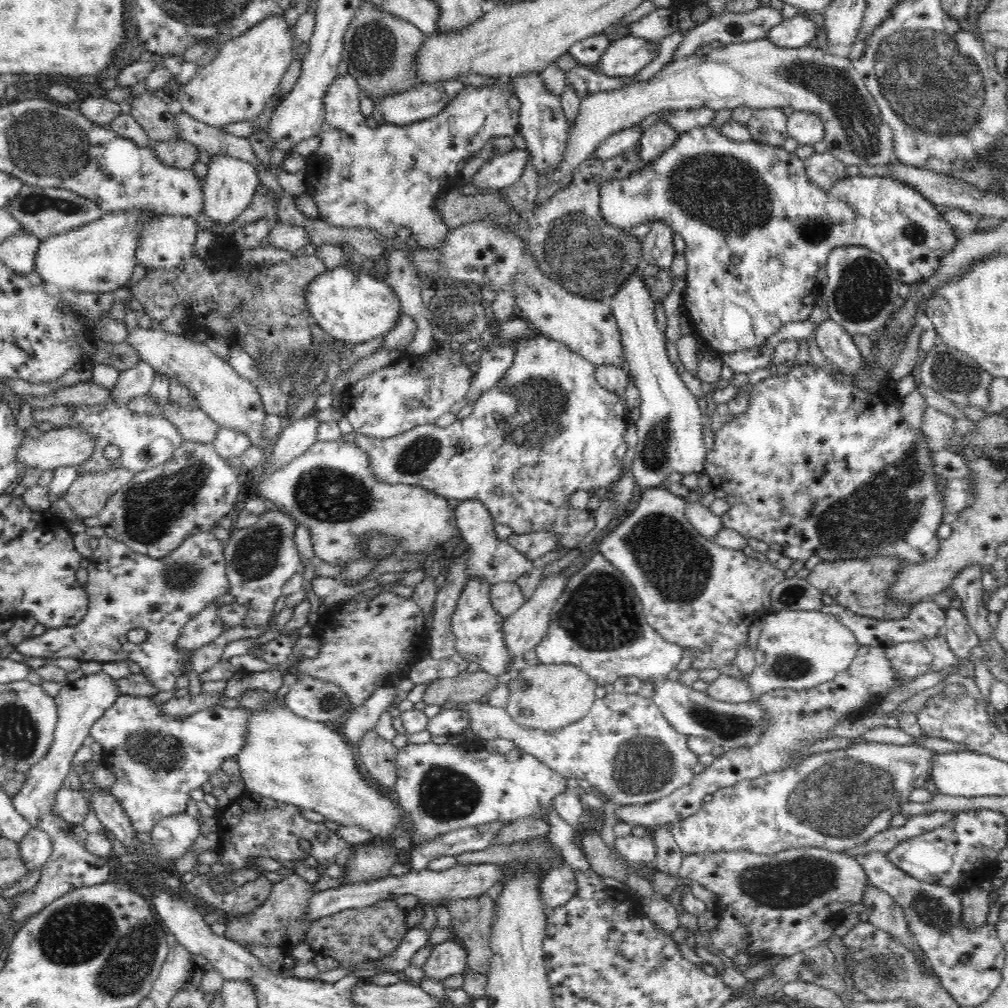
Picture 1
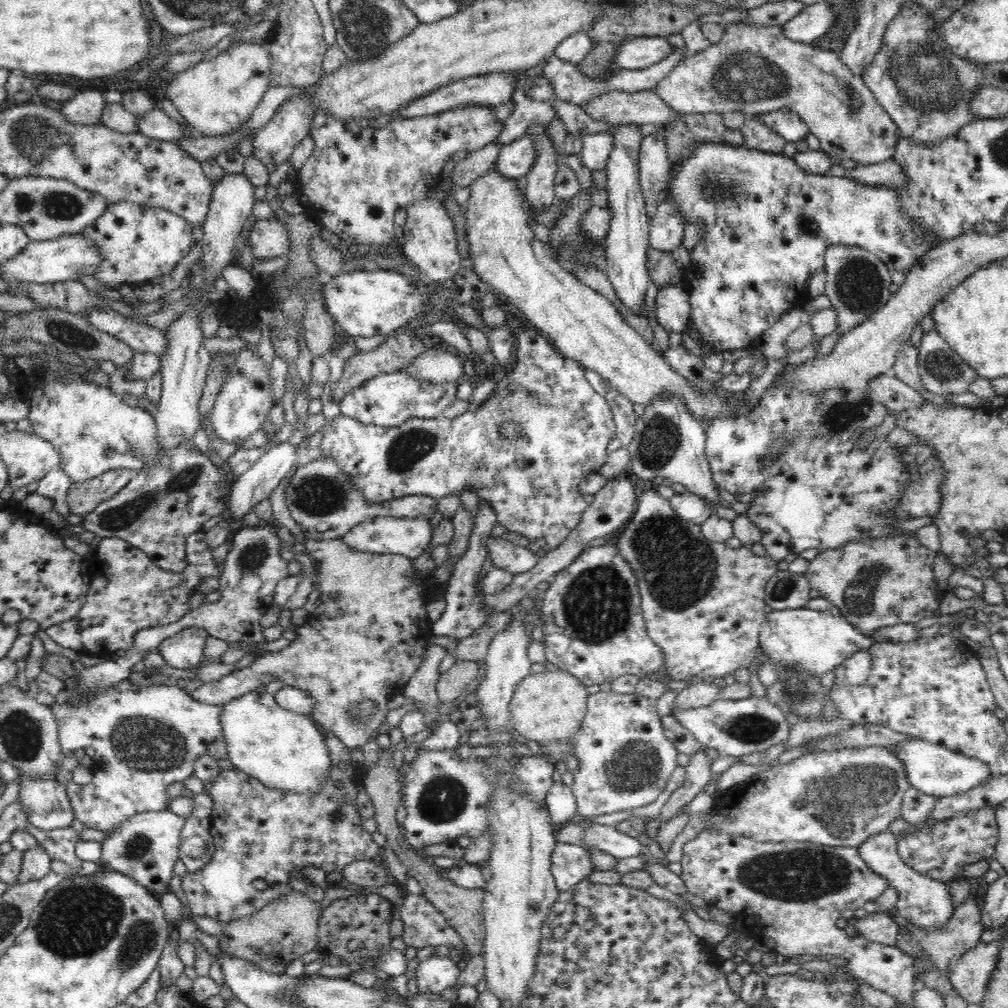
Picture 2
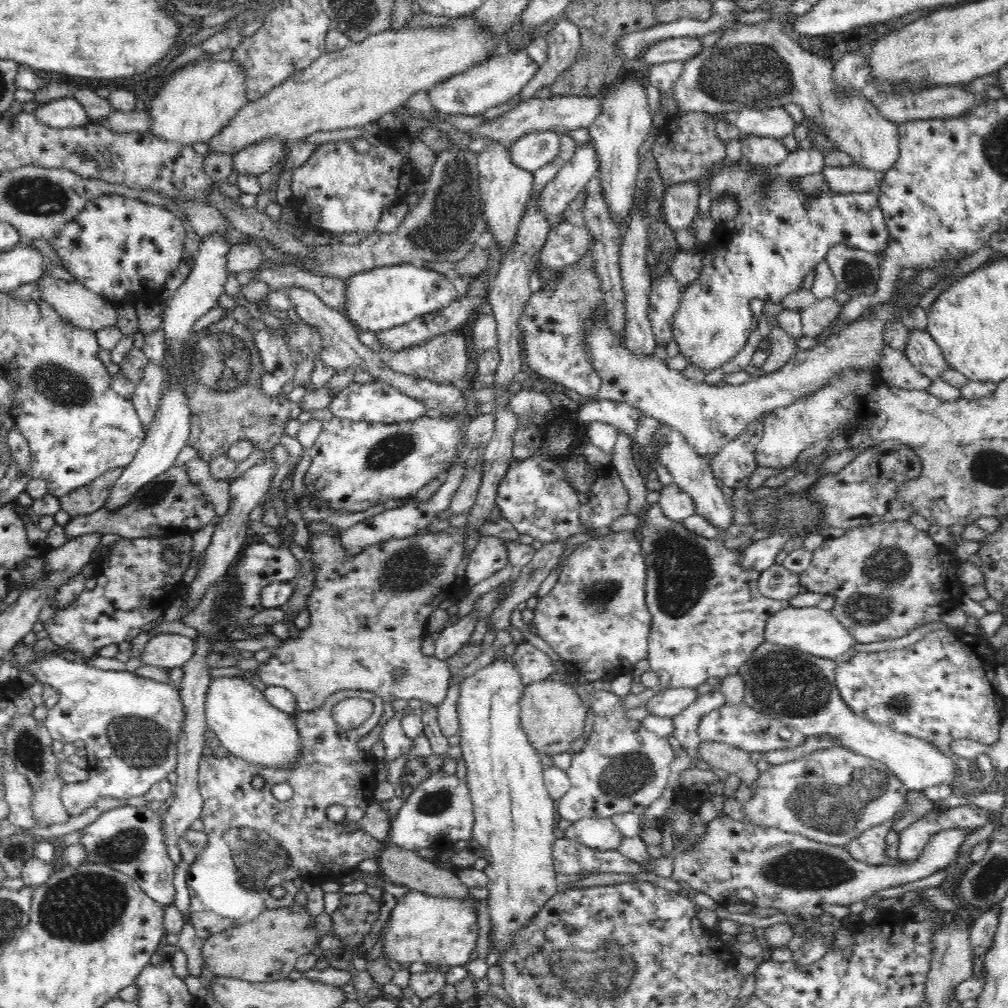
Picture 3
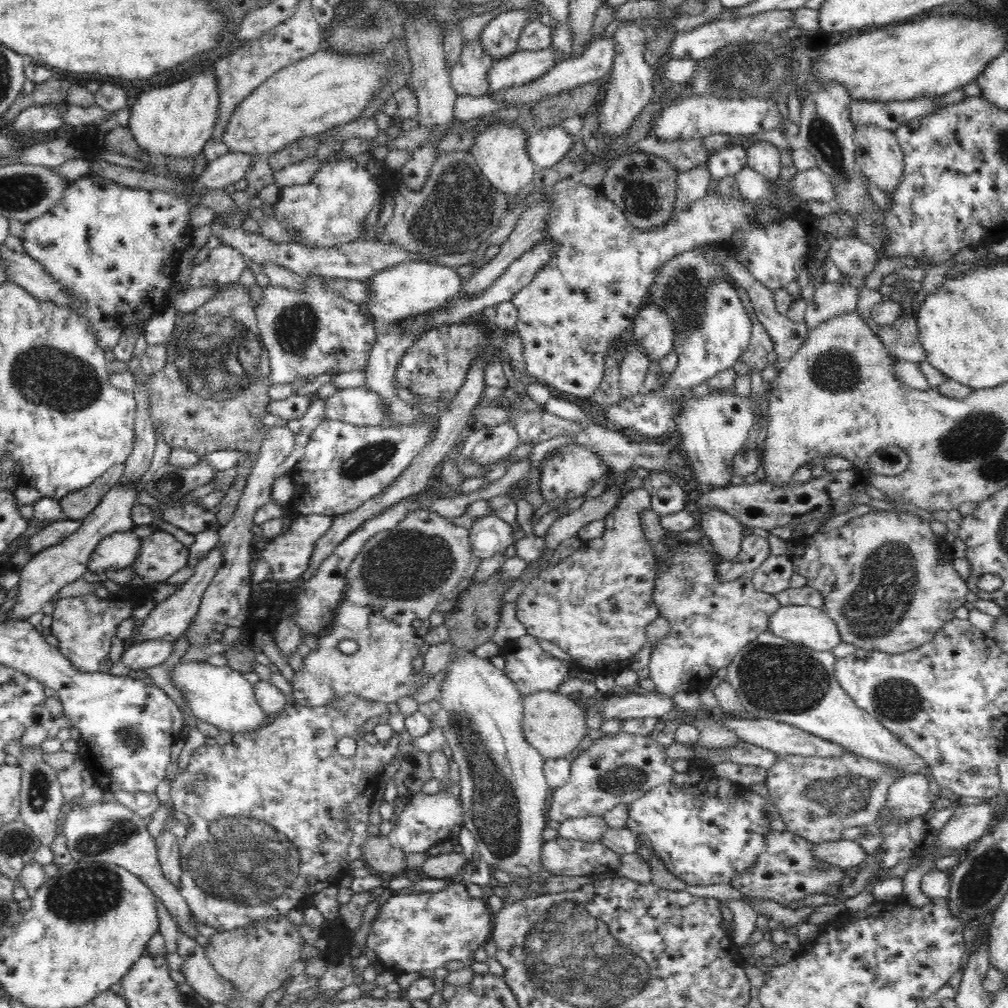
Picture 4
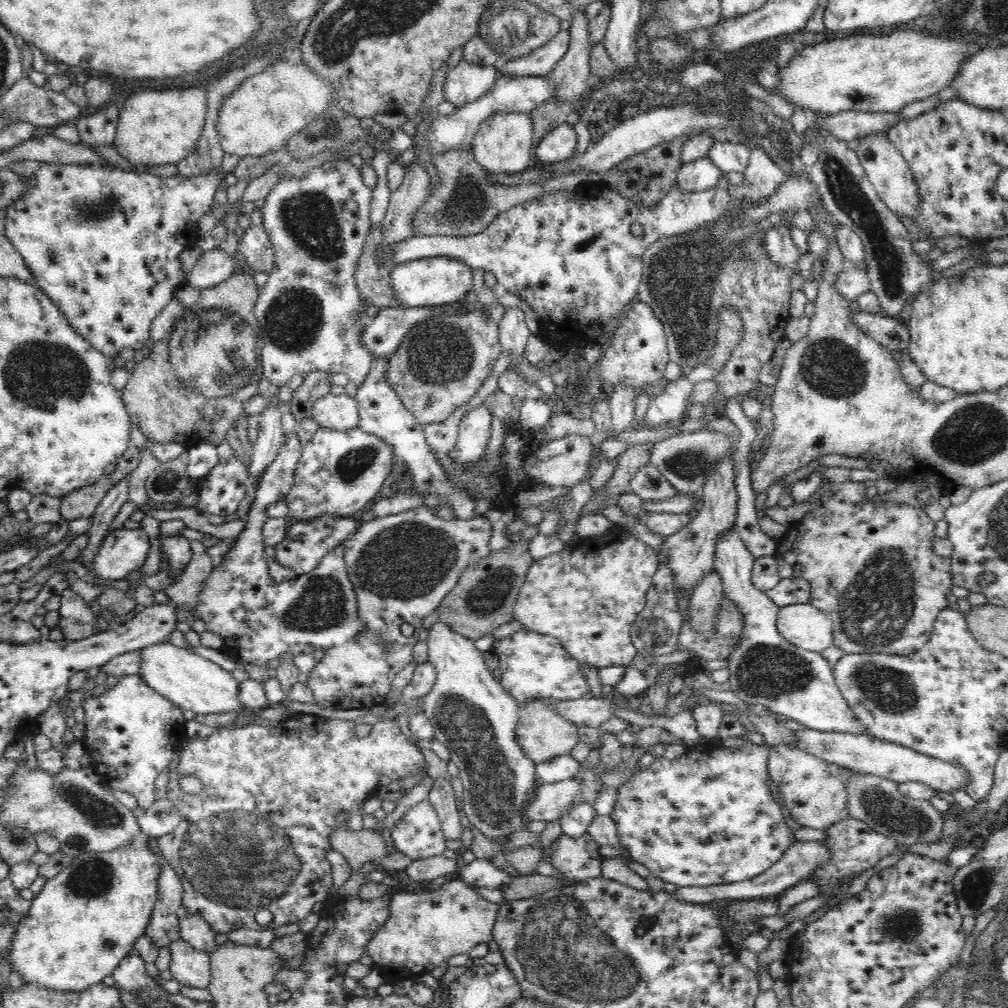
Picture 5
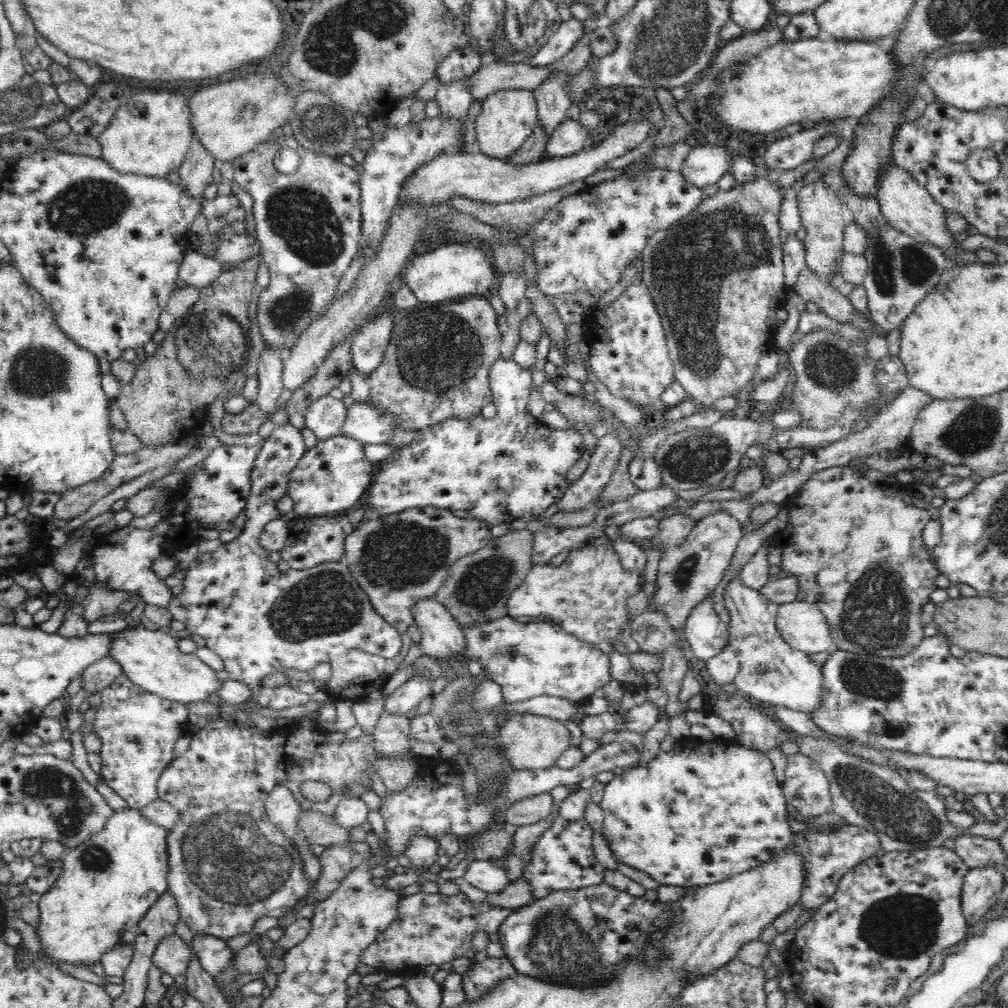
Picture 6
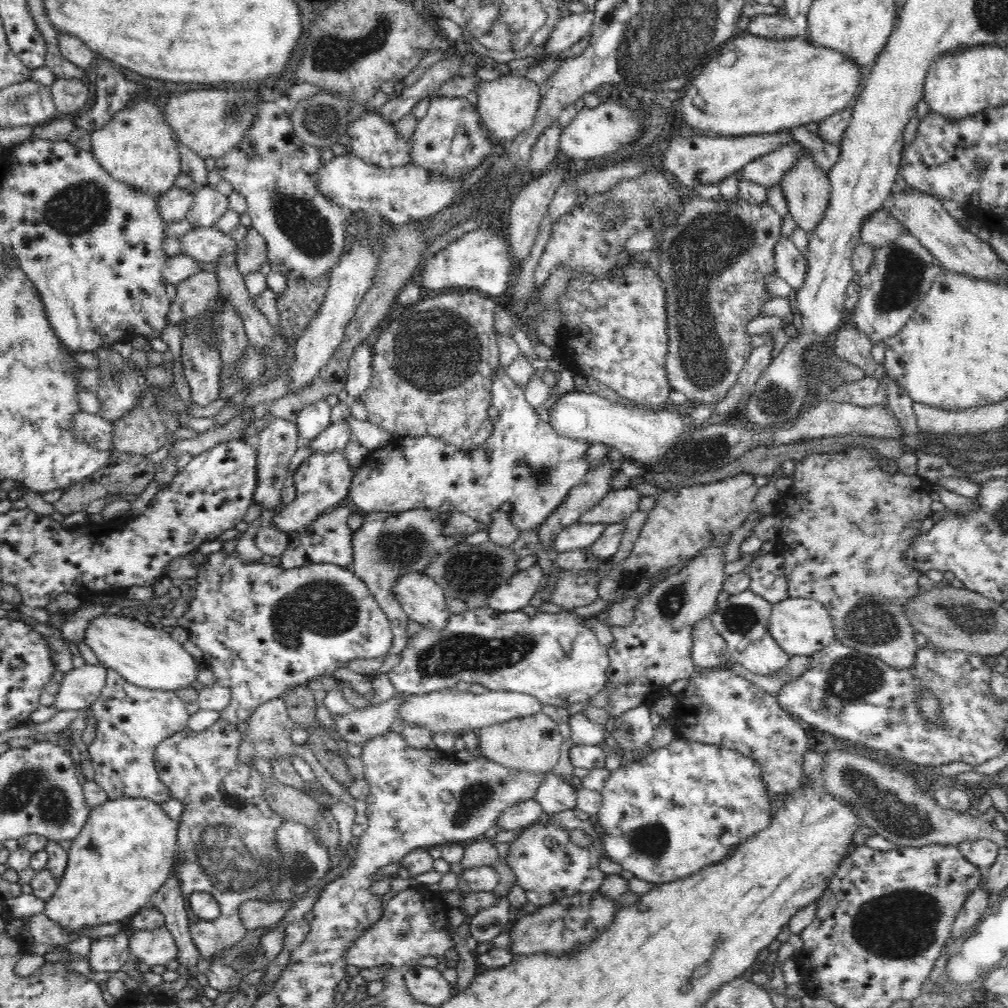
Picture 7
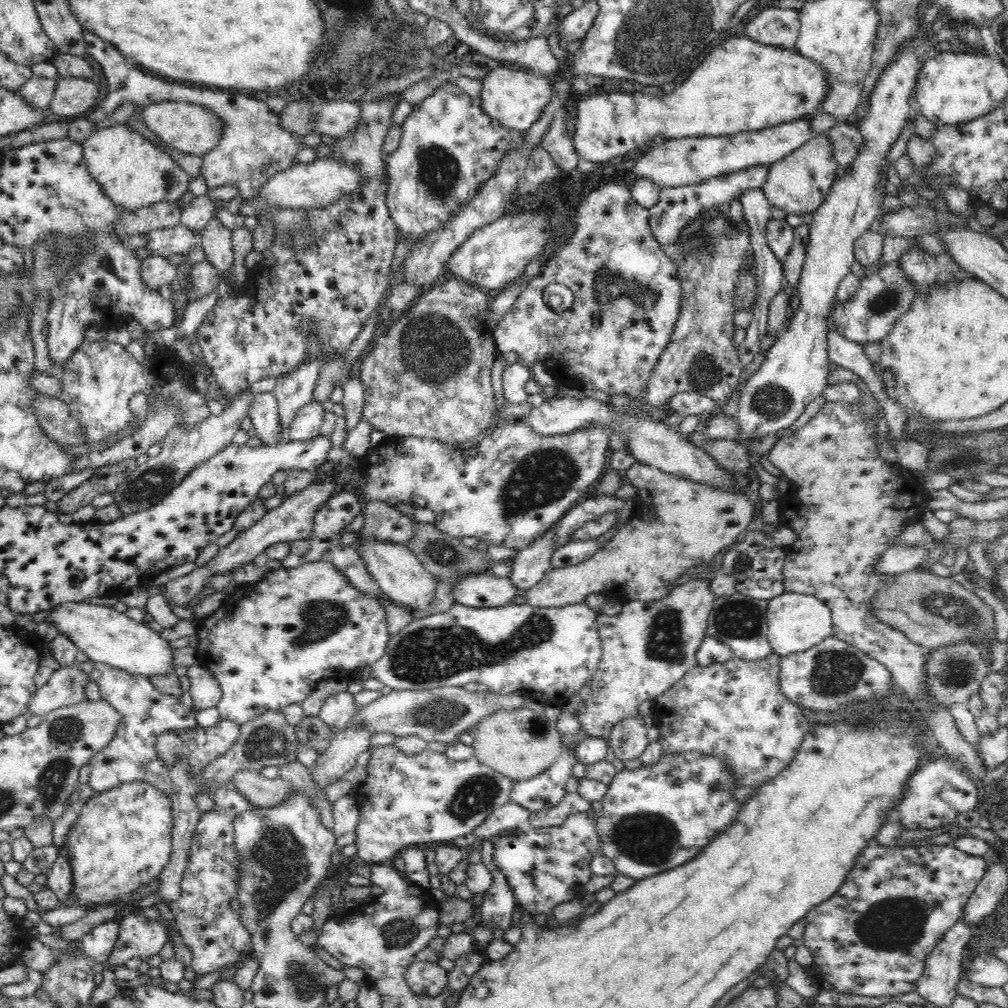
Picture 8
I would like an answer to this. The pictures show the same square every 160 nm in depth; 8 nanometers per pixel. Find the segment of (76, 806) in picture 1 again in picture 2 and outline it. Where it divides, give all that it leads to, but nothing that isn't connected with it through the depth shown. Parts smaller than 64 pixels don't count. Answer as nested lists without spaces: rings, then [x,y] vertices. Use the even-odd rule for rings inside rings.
[[[56,779],[23,780],[16,801],[22,803],[28,813],[28,821],[36,828],[68,828],[74,822],[72,801],[66,793],[66,785]]]

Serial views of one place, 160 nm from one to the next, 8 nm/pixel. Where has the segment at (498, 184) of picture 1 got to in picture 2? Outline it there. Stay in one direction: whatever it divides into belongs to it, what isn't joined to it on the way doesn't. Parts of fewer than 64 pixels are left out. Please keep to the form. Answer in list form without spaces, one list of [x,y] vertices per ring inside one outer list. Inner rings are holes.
[[[529,134],[514,140],[511,144],[504,145],[497,162],[496,171],[506,179],[522,179],[529,174],[534,160],[538,158],[536,141]]]

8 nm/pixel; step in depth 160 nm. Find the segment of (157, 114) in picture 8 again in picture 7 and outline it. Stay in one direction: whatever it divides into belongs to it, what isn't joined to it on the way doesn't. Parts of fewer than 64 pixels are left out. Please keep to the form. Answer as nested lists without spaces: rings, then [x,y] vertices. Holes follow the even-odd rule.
[[[190,90],[186,94],[174,96],[165,104],[166,121],[172,125],[174,133],[178,135],[178,142],[184,147],[192,149],[202,159],[218,160],[237,148],[246,136],[248,128],[254,124],[258,116],[259,104],[262,98],[258,90],[248,92],[242,90]]]

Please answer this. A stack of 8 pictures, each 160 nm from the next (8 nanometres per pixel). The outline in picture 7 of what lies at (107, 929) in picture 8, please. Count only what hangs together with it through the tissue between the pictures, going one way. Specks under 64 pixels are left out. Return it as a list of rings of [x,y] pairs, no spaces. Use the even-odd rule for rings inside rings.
[[[124,931],[91,942],[90,966],[98,972],[120,972],[130,958],[130,937]]]

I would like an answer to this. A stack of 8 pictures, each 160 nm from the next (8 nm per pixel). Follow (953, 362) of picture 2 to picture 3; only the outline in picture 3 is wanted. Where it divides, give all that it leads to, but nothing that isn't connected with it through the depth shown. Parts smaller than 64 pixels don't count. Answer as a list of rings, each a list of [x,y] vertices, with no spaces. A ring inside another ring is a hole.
[[[926,329],[908,332],[904,352],[912,366],[932,381],[938,380],[940,374],[944,374],[946,370],[953,369],[942,356],[940,346],[934,342]]]

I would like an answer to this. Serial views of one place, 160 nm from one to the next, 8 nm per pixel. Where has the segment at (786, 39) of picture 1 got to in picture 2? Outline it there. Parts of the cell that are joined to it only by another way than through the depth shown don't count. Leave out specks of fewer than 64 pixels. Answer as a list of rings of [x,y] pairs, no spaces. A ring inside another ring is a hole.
[[[824,1],[806,5],[781,27],[786,38],[810,45],[826,34],[836,22],[836,14]]]

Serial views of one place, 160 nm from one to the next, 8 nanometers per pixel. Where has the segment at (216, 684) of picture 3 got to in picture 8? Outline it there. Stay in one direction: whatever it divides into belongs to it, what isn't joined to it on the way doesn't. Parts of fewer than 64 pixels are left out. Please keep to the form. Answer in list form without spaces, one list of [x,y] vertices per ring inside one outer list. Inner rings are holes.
[[[64,602],[64,604],[54,606],[48,611],[51,612],[51,615],[46,621],[55,625],[60,634],[68,636],[68,639],[72,640],[72,643],[80,651],[88,655],[93,664],[103,663],[132,675],[142,675],[148,678],[175,673],[174,652],[170,644],[158,632],[154,632],[144,623],[138,623],[131,619],[126,613],[120,613],[111,606],[84,602]]]

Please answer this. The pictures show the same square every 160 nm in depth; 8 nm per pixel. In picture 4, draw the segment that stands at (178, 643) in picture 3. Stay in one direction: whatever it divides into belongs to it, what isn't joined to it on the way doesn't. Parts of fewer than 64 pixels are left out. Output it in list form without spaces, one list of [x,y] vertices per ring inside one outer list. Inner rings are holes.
[[[144,640],[124,651],[120,662],[132,671],[144,671],[166,662],[173,654],[173,648],[175,648],[175,642]]]

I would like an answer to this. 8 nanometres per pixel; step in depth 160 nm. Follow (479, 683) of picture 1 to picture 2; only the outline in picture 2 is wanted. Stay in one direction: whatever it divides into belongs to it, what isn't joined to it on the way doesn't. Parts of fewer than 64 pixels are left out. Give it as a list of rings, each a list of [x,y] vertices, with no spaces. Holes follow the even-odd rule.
[[[456,661],[449,670],[439,676],[436,688],[438,701],[452,704],[477,677],[478,671],[476,661]]]

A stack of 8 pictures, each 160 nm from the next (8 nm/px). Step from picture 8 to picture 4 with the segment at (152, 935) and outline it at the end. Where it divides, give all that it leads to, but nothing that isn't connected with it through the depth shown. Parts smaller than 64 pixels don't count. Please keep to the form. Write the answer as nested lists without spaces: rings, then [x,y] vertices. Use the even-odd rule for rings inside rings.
[[[184,931],[177,934],[177,952],[183,960],[180,970],[197,994],[224,1005],[234,998],[234,984],[214,970],[204,947]]]

